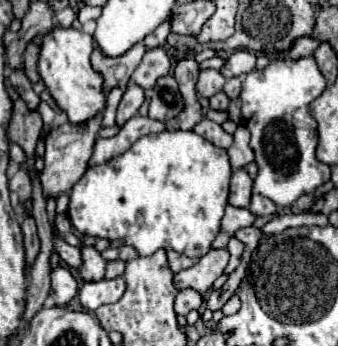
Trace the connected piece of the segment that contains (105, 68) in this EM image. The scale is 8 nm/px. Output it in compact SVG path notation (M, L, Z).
M93 43L91 63L103 75L105 89L111 89L111 87L117 87L117 85L125 89L125 85L129 83L131 73L141 63L143 53L145 53L145 47L141 43L137 43L127 53L123 53L121 57L107 57L107 55L101 53L97 43Z

